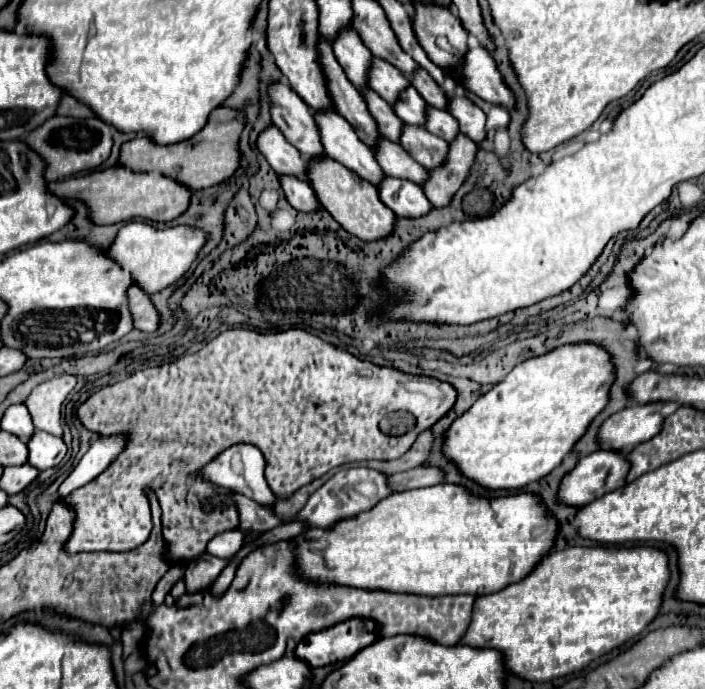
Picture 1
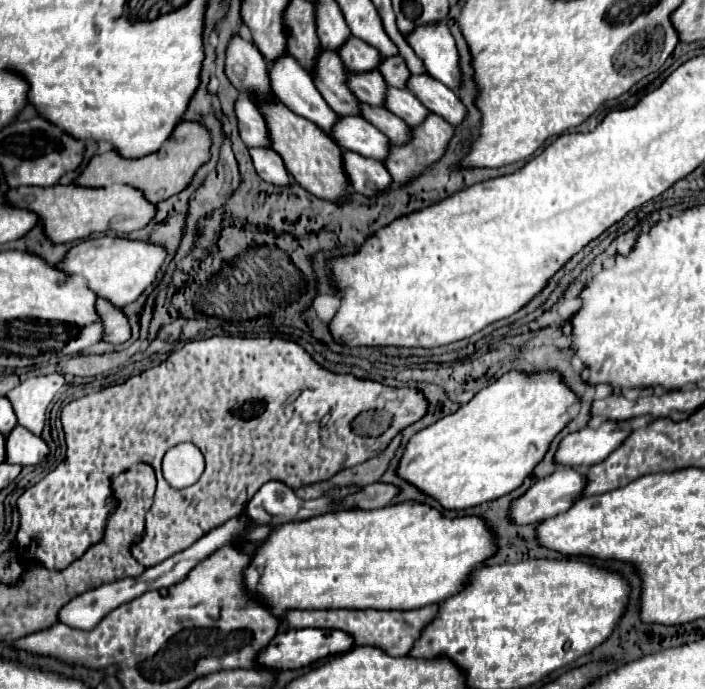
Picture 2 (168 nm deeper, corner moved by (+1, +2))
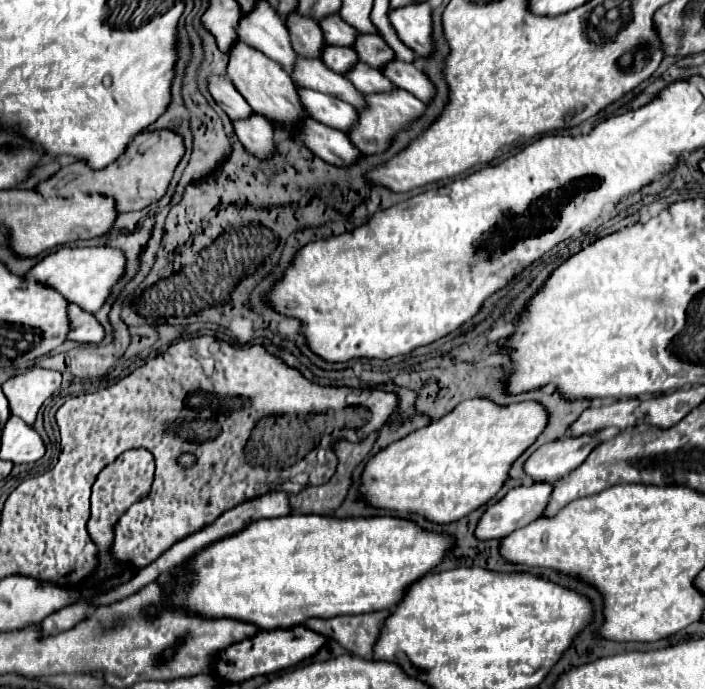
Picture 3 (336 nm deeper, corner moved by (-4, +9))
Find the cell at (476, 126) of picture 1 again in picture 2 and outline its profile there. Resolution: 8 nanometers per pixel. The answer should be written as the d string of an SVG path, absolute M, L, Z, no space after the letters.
M428 74L412 76L412 82L408 82L408 90L428 106L430 112L442 116L452 126L460 126L464 118L468 116L466 106L460 102L460 98L442 82L436 82Z

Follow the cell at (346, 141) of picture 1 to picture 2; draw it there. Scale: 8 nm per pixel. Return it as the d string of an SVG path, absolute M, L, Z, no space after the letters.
M290 54L288 58L280 60L280 66L270 66L270 78L276 98L280 98L288 110L314 122L332 138L332 130L340 116L328 106L328 102L316 90L314 80L308 78L300 66L296 66L296 60L290 58Z

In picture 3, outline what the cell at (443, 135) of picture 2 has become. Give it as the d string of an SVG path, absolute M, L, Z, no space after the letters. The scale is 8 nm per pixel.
M391 89L391 91L383 91L383 93L363 93L363 99L365 99L365 107L357 109L359 119L347 131L347 137L365 155L385 151L389 145L389 139L401 127L405 127L407 123L411 123L415 117L419 117L425 111L425 103L421 103L419 99L415 99L413 95L409 95L403 89Z

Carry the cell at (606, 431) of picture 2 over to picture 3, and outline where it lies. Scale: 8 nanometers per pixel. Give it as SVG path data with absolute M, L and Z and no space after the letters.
M581 435L577 439L557 439L553 443L547 443L539 447L531 457L525 461L523 469L525 473L539 483L557 483L573 467L581 465L581 459L589 455L589 451L597 445L597 435Z

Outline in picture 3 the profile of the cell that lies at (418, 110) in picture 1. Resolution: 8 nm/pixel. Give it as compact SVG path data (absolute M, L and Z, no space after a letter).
M325 45L323 53L321 53L321 61L331 69L337 71L339 75L343 75L345 71L349 71L349 67L353 63L357 63L357 53L351 47L337 47L337 45Z

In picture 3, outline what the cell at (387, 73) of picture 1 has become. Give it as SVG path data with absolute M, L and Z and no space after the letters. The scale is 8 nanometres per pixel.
M331 13L327 17L323 17L319 21L319 27L325 35L325 41L329 45L343 45L343 47L351 47L353 45L353 39L357 37L357 31L353 27L349 27L341 17L339 13Z

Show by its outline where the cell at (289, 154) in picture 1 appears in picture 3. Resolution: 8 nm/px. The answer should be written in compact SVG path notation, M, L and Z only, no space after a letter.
M209 75L207 77L207 89L215 103L231 117L231 119L245 119L249 115L249 103L241 97L241 93L233 87L231 79L225 75Z

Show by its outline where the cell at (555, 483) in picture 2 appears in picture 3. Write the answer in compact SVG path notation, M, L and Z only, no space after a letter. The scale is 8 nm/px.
M531 483L511 489L501 501L487 507L487 511L481 515L475 537L479 541L503 539L509 533L529 525L543 515L549 495L551 487L543 483Z

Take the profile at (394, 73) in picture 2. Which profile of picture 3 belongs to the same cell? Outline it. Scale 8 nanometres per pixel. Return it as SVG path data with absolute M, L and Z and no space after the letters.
M359 33L353 49L357 51L359 61L369 63L369 67L383 67L389 59L393 59L393 51L389 51L389 47L385 47L385 41L379 35L365 35Z

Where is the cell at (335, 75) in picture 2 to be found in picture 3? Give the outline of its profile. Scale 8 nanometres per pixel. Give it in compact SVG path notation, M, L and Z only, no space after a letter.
M293 11L285 19L285 27L289 31L291 45L299 55L321 57L321 51L325 47L325 39L323 39L317 23L313 23L313 19L303 17L297 11Z

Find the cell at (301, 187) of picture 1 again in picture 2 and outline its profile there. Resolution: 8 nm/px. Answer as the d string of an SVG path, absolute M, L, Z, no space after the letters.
M250 150L250 156L254 160L254 168L256 168L258 176L264 182L270 182L270 184L282 186L282 188L292 184L292 176L288 174L282 158L274 150Z

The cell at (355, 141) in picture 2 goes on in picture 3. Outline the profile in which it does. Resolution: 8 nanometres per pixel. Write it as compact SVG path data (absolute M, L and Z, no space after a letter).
M297 89L297 95L305 115L309 115L311 119L317 119L319 123L325 123L327 127L345 131L345 127L349 127L349 123L357 119L355 107L351 107L349 103L333 95L317 93L313 89L301 89L301 91Z

